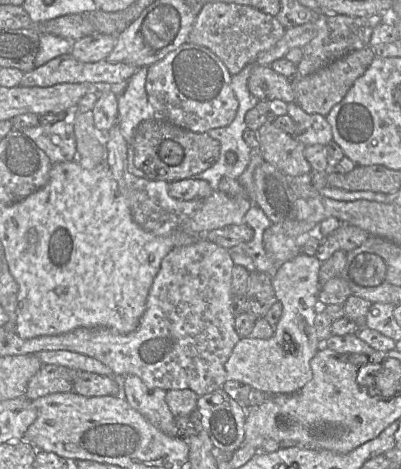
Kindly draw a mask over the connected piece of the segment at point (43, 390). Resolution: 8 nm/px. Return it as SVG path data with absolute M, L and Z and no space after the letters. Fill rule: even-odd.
M55 364L43 365L29 380L25 396L35 400L53 393L72 392L79 371Z

